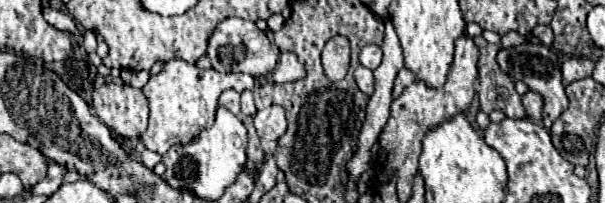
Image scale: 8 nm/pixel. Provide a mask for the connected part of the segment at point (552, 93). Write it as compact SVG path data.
M522 43L518 47L510 47L510 49L500 49L498 53L498 65L516 81L524 81L530 91L536 91L544 97L544 111L542 111L542 125L546 129L552 127L554 119L558 119L558 115L568 107L568 97L564 93L564 85L562 85L562 75L560 75L560 61L558 55L550 49L544 47L542 43Z

